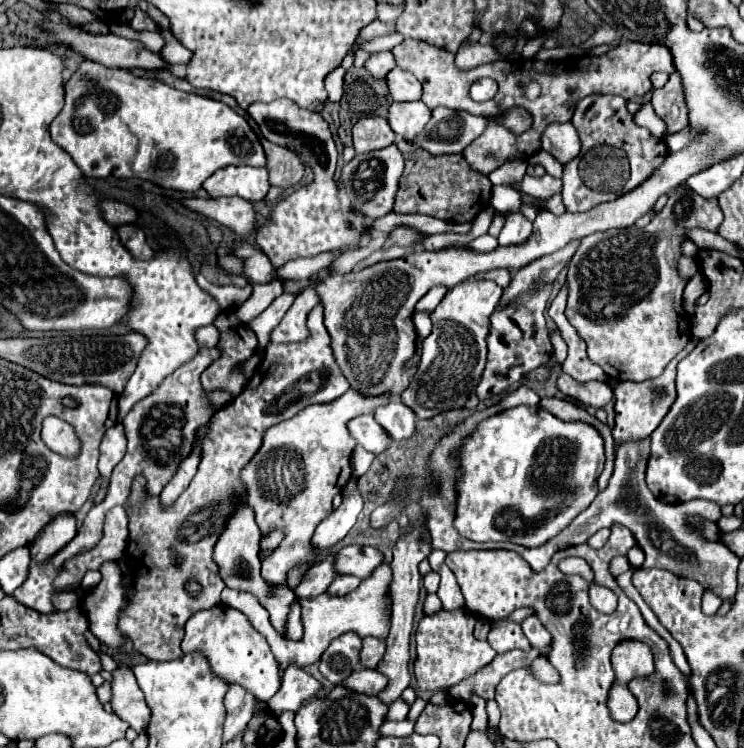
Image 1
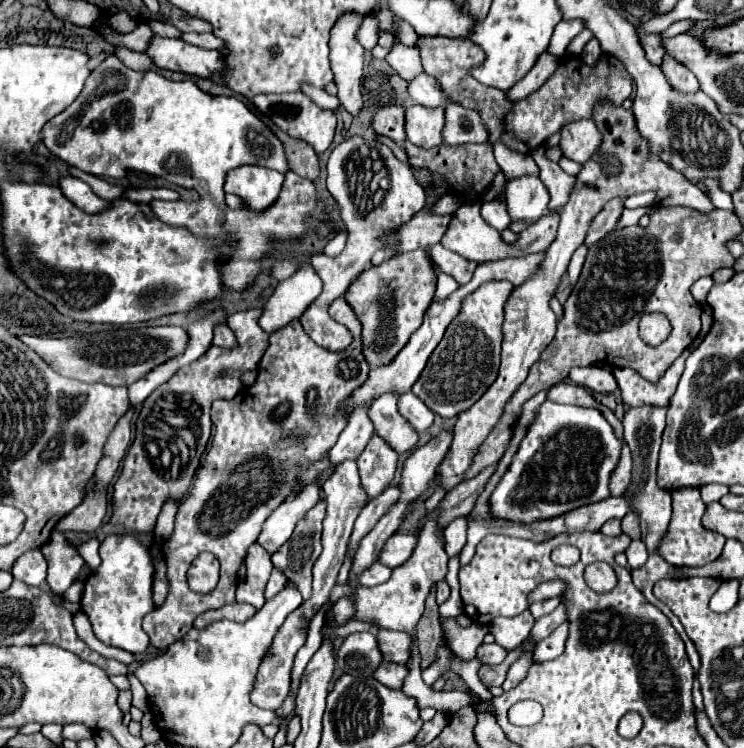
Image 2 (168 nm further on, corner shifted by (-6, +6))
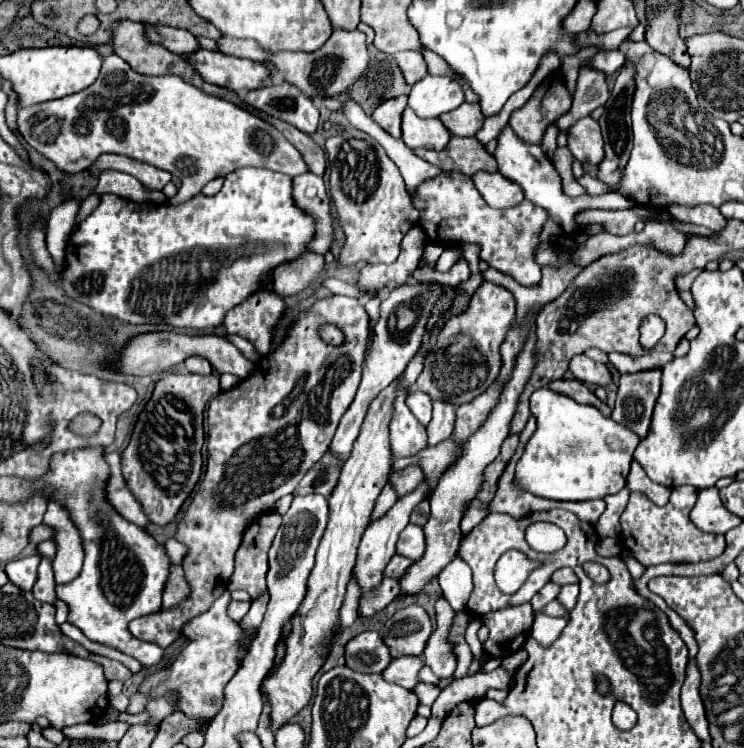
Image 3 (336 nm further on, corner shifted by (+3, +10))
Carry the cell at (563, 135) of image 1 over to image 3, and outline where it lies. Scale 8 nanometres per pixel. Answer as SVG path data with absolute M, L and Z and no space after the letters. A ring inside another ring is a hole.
M592 116L580 118L568 128L568 150L582 164L598 164L604 156L604 142L600 136L600 126Z

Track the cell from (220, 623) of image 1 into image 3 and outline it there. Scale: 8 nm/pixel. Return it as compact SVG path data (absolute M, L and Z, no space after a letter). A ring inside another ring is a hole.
M230 602L228 604L228 616L232 618L232 620L242 620L244 616L246 616L246 612L248 612L248 608L250 608L250 602Z

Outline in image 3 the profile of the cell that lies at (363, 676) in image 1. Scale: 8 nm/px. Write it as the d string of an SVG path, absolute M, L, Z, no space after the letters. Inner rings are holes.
M402 656L388 664L388 668L382 672L382 678L386 682L394 682L402 688L412 690L418 682L418 670L424 666L424 660L420 656Z

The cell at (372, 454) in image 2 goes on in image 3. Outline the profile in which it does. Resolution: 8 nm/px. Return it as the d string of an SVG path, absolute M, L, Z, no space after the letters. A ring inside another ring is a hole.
M392 382L384 392L380 392L368 408L368 414L360 428L360 436L356 438L352 454L342 466L338 484L332 490L332 496L328 498L328 506L330 506L328 526L324 530L320 548L316 552L316 566L312 570L312 576L308 578L308 596L304 598L304 604L300 604L292 620L292 636L288 636L284 664L280 664L280 668L276 668L276 672L262 682L262 690L268 692L268 698L272 700L274 732L280 726L284 726L288 718L298 714L312 696L312 678L320 670L328 654L328 650L322 648L322 644L326 638L334 634L346 584L356 564L356 548L360 544L364 528L370 524L370 512L374 508L374 502L382 492L382 488L386 486L388 476L392 472L394 458L388 440L388 420L392 416L394 388L396 382Z

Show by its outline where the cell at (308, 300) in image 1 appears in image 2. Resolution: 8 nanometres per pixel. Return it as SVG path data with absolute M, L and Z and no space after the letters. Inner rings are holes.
M351 136L337 144L329 156L327 162L327 190L339 204L341 220L347 230L347 246L345 250L329 258L325 254L315 254L311 264L317 270L317 274L323 278L323 292L315 298L315 302L309 304L309 308L301 316L301 324L305 332L323 348L341 352L353 342L353 334L343 326L337 324L329 314L327 306L343 296L353 280L371 266L371 256L377 250L389 250L391 256L397 256L399 252L391 250L385 242L383 236L389 236L397 232L397 228L413 218L415 212L419 212L425 204L425 190L417 184L413 178L413 172L405 164L401 164L391 148L381 144L375 138L365 138L365 136ZM371 182L377 182L379 188L373 190Z

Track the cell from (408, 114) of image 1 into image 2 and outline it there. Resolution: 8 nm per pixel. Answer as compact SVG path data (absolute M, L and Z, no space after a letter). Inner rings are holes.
M411 106L405 116L405 132L407 140L419 148L435 148L443 144L443 126L445 114L441 108L425 108Z

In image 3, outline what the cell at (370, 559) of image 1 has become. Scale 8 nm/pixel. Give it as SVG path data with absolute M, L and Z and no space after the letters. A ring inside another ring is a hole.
M408 524L400 532L400 538L398 538L398 544L396 544L396 552L400 556L410 558L410 560L420 558L422 552L424 552L424 532L422 532L422 528L416 526L416 524Z

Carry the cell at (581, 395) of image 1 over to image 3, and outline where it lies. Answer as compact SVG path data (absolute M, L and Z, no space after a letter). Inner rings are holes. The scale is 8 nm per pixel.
M586 354L574 356L574 358L570 360L568 372L570 372L576 380L580 380L580 382L596 384L596 386L606 386L606 384L610 384L610 380L612 380L606 364L594 362L594 360L590 360Z

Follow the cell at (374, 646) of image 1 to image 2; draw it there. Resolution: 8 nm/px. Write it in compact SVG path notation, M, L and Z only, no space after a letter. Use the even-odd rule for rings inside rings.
M379 630L377 632L379 648L383 652L383 658L387 662L399 662L405 664L411 658L411 644L413 638L407 632L395 632L395 630Z

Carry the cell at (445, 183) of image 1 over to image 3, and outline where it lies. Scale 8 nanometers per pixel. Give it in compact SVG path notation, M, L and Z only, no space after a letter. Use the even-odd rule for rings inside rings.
M450 138L448 146L440 152L416 148L414 154L446 172L462 172L466 176L474 176L478 170L496 172L494 156L476 138Z

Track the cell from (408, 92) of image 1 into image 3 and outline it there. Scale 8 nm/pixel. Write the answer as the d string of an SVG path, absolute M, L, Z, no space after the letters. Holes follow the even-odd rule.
M432 74L418 80L408 94L408 106L420 118L438 118L440 114L458 108L462 102L464 92L456 82Z

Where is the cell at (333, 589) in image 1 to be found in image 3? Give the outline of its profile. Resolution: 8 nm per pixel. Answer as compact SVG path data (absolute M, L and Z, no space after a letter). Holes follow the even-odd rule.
M394 554L394 556L390 558L390 562L388 562L388 566L384 568L384 576L400 578L400 576L404 574L404 568L408 568L410 562L412 562L412 560L408 560L408 558L400 556L400 554Z

